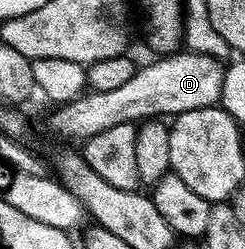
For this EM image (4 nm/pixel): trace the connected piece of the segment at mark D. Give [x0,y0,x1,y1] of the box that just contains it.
[48,52,225,138]

